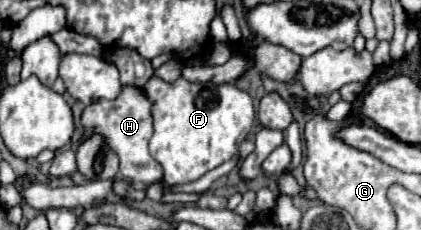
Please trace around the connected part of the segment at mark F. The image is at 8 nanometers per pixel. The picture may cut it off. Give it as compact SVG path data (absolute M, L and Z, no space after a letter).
M152 76L146 82L144 90L148 92L150 100L154 102L154 106L152 106L154 136L150 140L150 154L164 168L164 180L168 184L194 182L200 176L204 176L208 170L230 160L238 152L238 146L248 136L248 132L254 124L254 118L256 118L252 98L234 84L188 82L186 78L178 78L176 82L164 82L164 80L154 80L154 76Z

